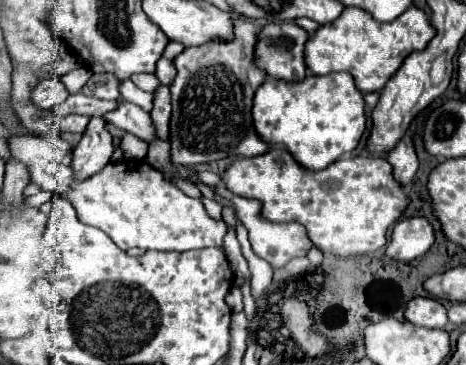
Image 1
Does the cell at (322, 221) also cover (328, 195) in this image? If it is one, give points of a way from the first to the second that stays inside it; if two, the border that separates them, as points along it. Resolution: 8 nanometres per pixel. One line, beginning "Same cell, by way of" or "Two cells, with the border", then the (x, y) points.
Same cell, by way of (329, 210)

